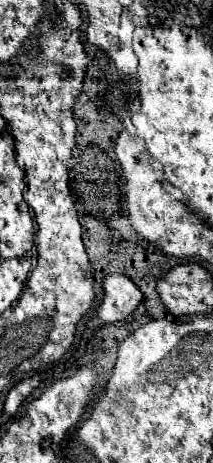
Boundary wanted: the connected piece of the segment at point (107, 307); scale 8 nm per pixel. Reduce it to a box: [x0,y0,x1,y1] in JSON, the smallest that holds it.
[97,275,143,323]

